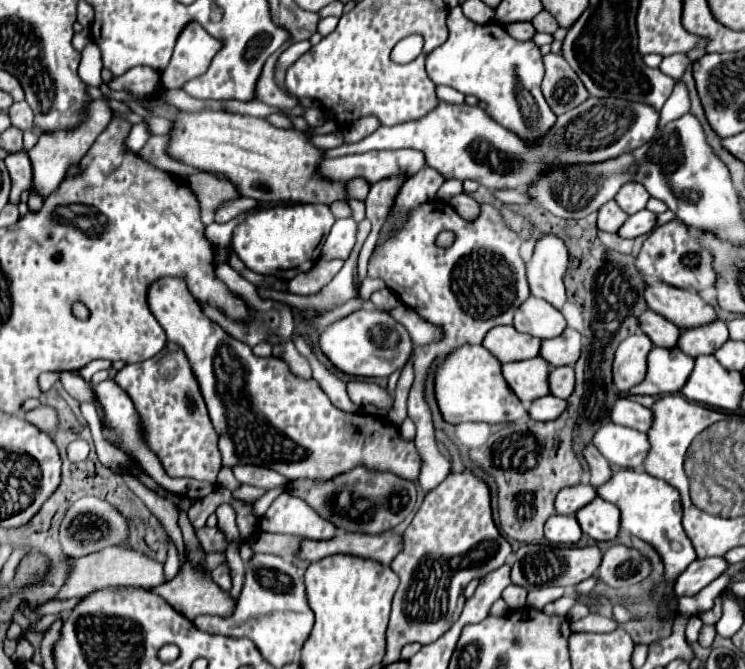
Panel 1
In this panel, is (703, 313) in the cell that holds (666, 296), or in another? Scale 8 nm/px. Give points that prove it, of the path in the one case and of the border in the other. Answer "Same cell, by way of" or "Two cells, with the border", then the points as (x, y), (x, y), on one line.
Same cell, by way of (674, 293)

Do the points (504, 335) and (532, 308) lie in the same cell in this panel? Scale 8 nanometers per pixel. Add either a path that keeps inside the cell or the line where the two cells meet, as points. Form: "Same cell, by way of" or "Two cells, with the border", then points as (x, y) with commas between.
Two cells, with the border (513, 325), (514, 328), (518, 330), (518, 332), (530, 334), (530, 336), (535, 336), (536, 338), (541, 338), (542, 340)

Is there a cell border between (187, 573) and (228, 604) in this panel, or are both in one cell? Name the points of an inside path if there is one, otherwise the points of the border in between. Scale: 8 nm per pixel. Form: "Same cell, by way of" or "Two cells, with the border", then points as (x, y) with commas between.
Same cell, by way of (207, 589)

